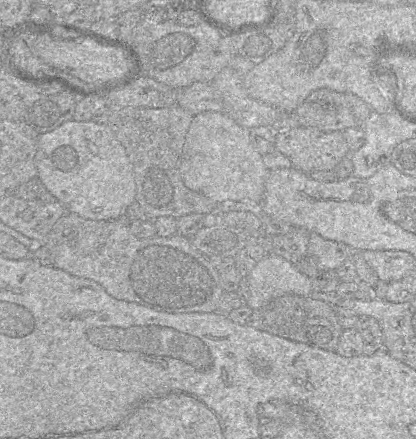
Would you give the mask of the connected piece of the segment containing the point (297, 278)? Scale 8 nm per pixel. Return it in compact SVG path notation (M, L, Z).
M266 254L246 276L246 279L248 287L244 304L253 310L259 309L286 294L310 296L313 291L309 277L301 273L295 264L275 254Z

